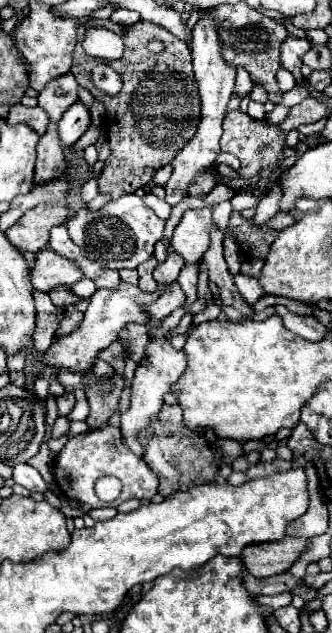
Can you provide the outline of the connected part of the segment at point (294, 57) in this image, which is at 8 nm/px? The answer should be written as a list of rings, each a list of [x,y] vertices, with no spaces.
[[[288,36],[284,40],[284,44],[280,46],[280,64],[292,72],[294,80],[296,80],[296,86],[300,88],[302,84],[306,84],[306,78],[300,74],[300,66],[302,66],[302,56],[310,50],[310,42],[304,38],[304,40],[298,40],[298,38],[292,38]]]

